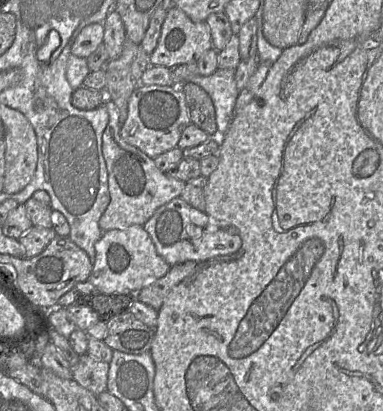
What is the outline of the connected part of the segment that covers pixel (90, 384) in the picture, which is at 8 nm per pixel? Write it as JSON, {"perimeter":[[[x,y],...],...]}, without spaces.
{"perimeter":[[[88,354],[81,355],[76,366],[71,367],[73,379],[95,395],[107,391],[109,364]]]}

